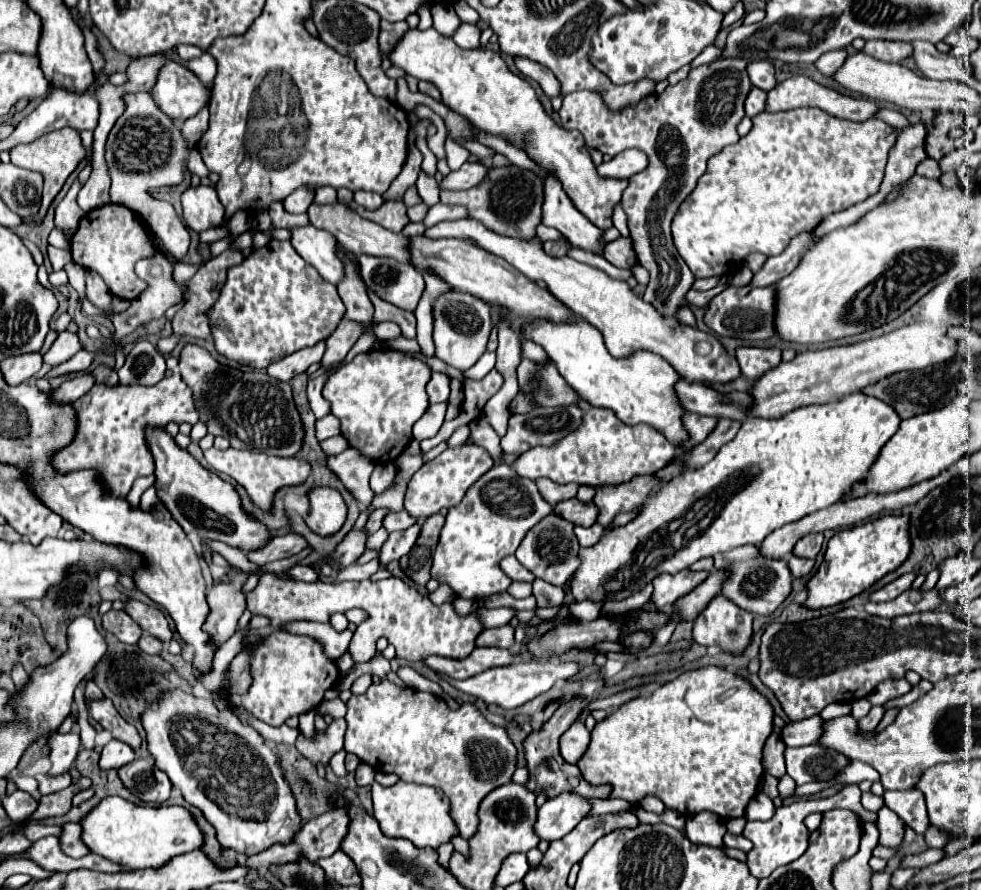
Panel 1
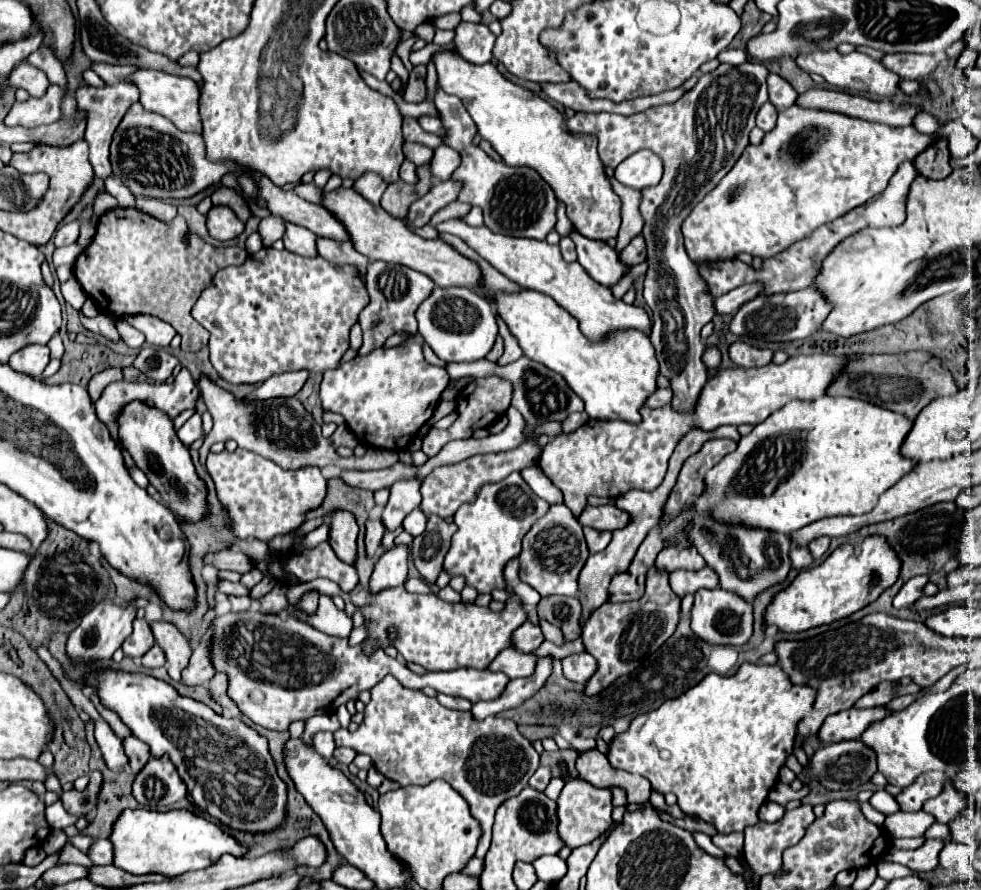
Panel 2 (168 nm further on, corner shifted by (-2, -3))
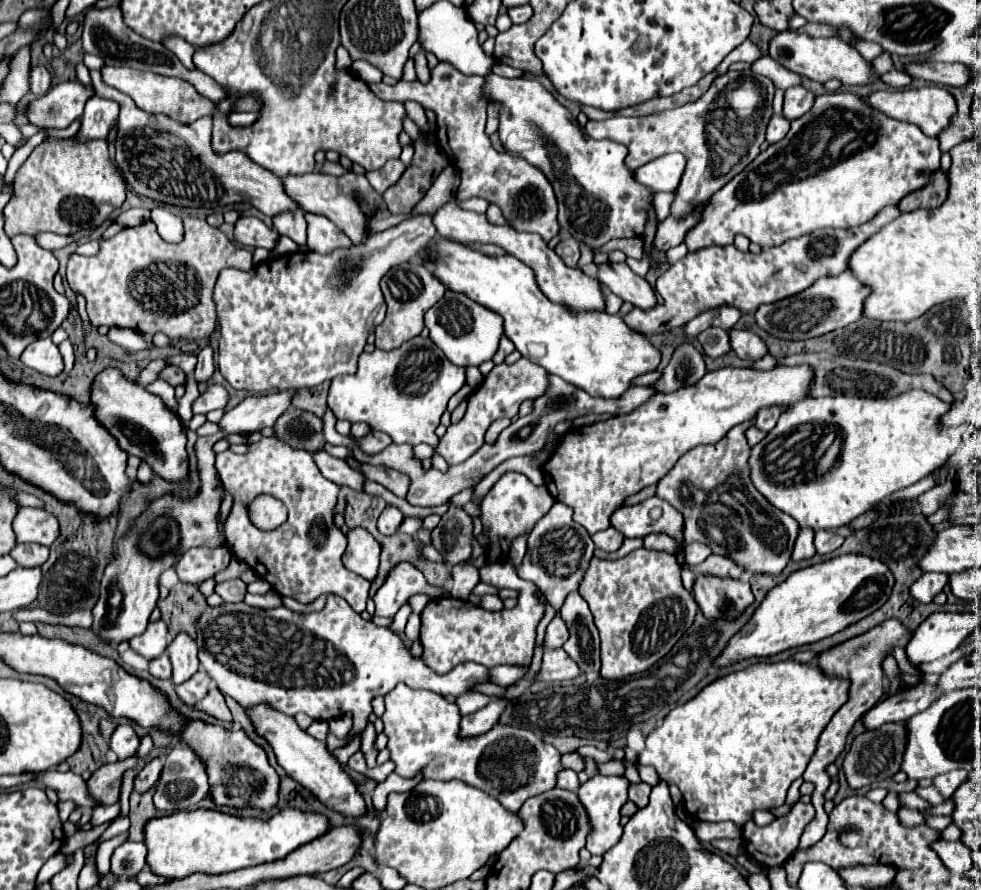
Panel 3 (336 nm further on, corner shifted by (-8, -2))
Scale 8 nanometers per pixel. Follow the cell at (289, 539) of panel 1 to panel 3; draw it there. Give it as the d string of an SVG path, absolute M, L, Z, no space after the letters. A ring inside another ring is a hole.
M193 547L187 551L179 563L177 563L177 575L185 583L203 583L209 577L215 577L215 573L223 571L229 565L229 551L225 547L215 547L215 549L199 549Z

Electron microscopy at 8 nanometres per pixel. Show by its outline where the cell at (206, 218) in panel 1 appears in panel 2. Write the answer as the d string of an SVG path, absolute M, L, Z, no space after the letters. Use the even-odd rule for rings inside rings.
M213 206L207 216L209 234L215 240L233 240L245 232L245 224L235 216L235 212L227 206Z

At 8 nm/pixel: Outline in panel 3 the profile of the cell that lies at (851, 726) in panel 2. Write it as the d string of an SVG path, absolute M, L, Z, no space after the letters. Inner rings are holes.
M915 685L901 695L895 695L883 703L877 703L863 715L865 729L881 727L883 723L895 723L895 721L907 721L911 715L927 709L941 693L935 689L935 685Z

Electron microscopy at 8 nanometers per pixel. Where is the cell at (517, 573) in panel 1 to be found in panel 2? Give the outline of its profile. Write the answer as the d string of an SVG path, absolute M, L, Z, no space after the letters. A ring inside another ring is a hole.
M513 558L507 566L505 566L505 580L509 582L509 584L517 584L519 582L519 560L517 558Z

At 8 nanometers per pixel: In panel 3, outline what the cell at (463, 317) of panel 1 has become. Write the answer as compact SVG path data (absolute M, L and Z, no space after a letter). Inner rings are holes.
M451 289L445 291L443 299L439 299L439 303L435 303L435 307L431 307L427 311L425 319L425 327L429 331L429 339L445 353L445 357L463 367L463 365L481 365L483 361L489 361L497 347L499 347L499 339L503 335L503 319L497 313L487 311L487 307L475 303L473 299L467 299L467 295L463 293L455 293Z

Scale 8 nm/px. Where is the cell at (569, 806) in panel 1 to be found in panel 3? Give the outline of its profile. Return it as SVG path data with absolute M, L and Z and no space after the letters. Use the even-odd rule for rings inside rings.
M595 775L595 777L587 779L587 783L583 783L577 789L579 801L583 803L587 817L589 817L589 823L591 823L591 831L587 835L587 845L585 845L591 851L591 855L603 855L607 849L611 849L621 839L619 809L627 801L627 785L629 785L629 781L625 777Z

